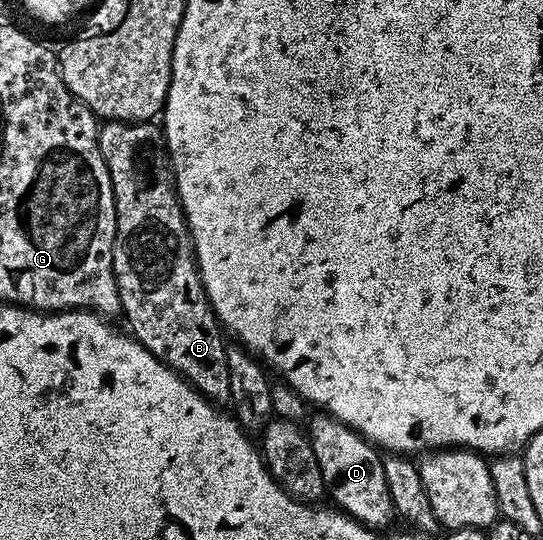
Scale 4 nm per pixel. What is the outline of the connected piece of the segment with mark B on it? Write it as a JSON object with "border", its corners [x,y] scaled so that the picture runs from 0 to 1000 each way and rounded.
{"border":[[[192,224],[182,233],[180,252],[184,257],[184,278],[188,294],[203,317],[203,339],[210,354],[210,376],[214,378],[214,433],[210,435],[210,465],[206,467],[206,493],[210,494],[210,517],[217,524],[217,546],[221,548],[221,580],[225,587],[236,593],[234,607],[241,622],[249,624],[276,657],[284,657],[306,680],[313,680],[330,698],[348,706],[374,735],[383,737],[392,746],[416,746],[427,743],[424,731],[424,680],[416,672],[416,650],[420,639],[414,611],[400,591],[396,576],[390,574],[390,563],[376,544],[376,528],[368,520],[368,504],[361,493],[361,469],[354,461],[354,437],[346,426],[346,409],[339,404],[339,387],[331,381],[331,365],[324,359],[324,339],[317,333],[317,317],[306,270],[302,267],[302,241],[293,230],[280,224]]]}

